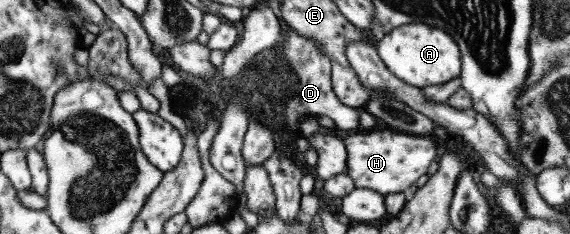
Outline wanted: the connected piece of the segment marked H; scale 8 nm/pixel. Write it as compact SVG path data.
M371 132L347 136L343 140L347 148L346 168L353 178L354 189L368 189L383 196L387 194L407 193L421 175L426 174L429 164L437 158L434 142L424 136L409 136L395 132Z

